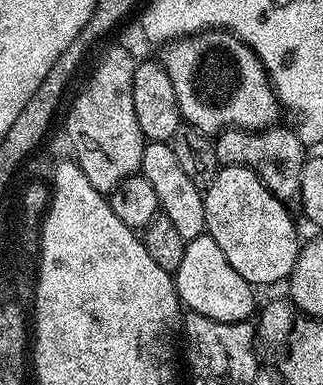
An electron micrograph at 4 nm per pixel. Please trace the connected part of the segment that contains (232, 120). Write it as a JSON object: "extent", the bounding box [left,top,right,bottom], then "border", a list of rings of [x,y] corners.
{"extent":[160,29,280,137],"border":[[[215,29],[171,39],[161,48],[160,62],[172,77],[183,120],[211,137],[231,129],[263,131],[279,122],[280,104],[256,53],[231,31]]]}

